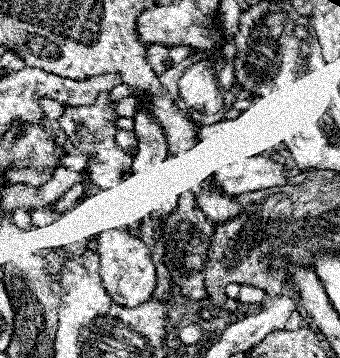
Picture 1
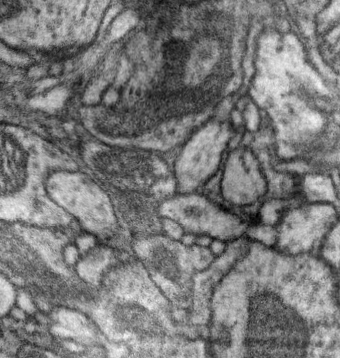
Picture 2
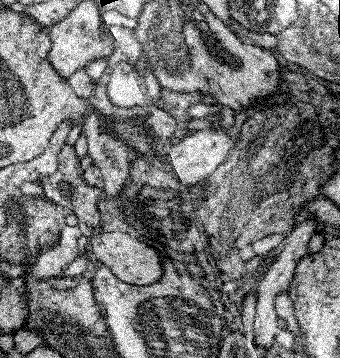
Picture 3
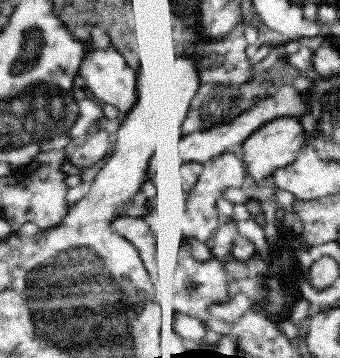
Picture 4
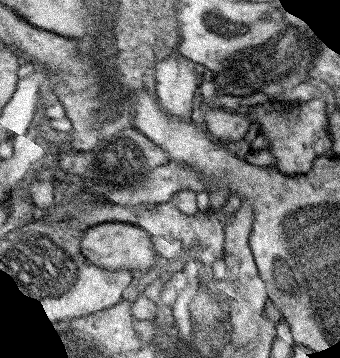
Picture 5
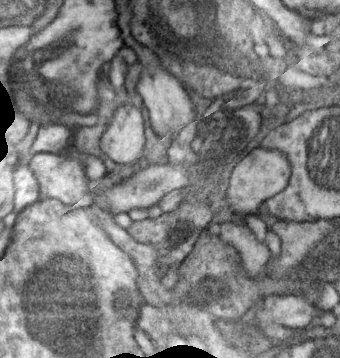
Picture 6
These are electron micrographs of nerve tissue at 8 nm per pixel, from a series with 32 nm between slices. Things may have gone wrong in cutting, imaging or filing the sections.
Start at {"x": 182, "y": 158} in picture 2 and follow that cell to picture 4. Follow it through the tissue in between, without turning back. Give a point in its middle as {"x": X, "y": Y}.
{"x": 107, "y": 76}

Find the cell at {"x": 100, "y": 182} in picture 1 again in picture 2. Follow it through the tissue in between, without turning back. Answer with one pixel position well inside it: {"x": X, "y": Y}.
{"x": 170, "y": 263}

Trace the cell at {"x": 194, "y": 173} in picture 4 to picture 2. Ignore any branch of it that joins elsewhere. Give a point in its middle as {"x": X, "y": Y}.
{"x": 172, "y": 230}

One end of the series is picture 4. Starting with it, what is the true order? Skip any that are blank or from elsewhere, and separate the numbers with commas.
4, 5, 1, 3, 6, 2

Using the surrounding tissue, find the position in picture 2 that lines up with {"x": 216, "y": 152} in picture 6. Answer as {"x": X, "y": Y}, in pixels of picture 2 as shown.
{"x": 128, "y": 184}

